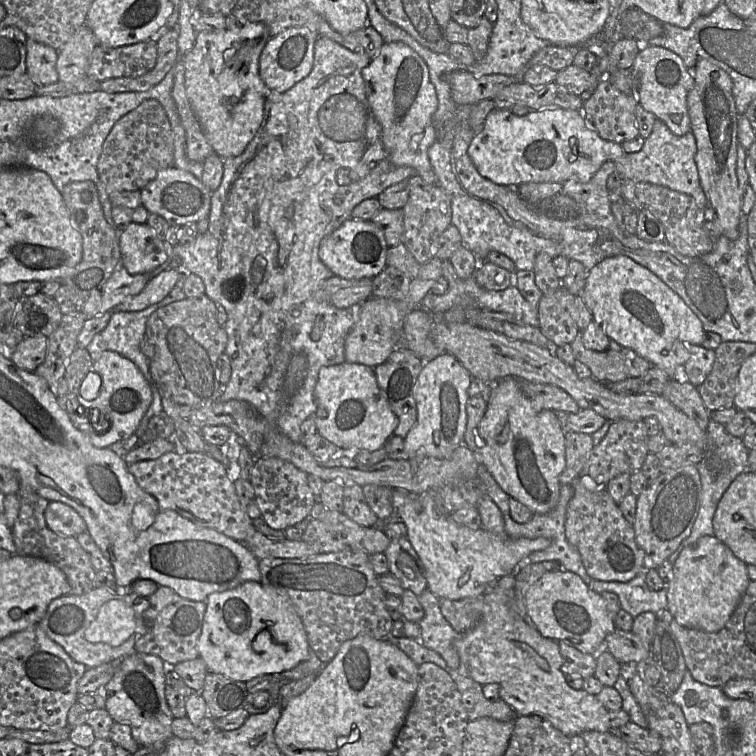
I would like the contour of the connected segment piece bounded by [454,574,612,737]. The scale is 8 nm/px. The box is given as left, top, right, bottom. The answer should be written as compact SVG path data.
M505 575L496 581L496 587L493 590L487 590L484 594L484 611L481 619L471 630L460 634L454 643L462 670L480 685L498 684L500 698L510 705L519 716L539 716L567 736L580 737L584 731L590 730L611 731L609 710L599 702L595 695L584 689L574 689L567 683L566 674L562 671L563 658L558 641L543 637L533 624L529 624L512 610L511 600L514 596L514 586L514 575Z

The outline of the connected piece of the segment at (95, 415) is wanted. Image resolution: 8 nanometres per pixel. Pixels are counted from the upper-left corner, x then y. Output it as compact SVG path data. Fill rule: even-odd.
M104 351L92 363L91 371L101 379L97 397L86 400L75 394L80 406L76 416L68 415L76 429L83 432L97 448L108 448L112 444L128 439L137 429L152 401L152 390L136 365L114 351Z

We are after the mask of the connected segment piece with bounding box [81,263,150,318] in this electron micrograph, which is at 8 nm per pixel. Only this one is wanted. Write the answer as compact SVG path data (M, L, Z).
M120 263L105 284L91 293L82 306L87 318L113 311L114 307L139 294L150 280L149 274L130 274Z

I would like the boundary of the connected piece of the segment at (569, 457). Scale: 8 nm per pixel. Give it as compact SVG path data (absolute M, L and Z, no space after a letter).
M566 431L566 466L559 477L561 485L569 485L573 479L580 476L594 446L593 438L590 434Z

